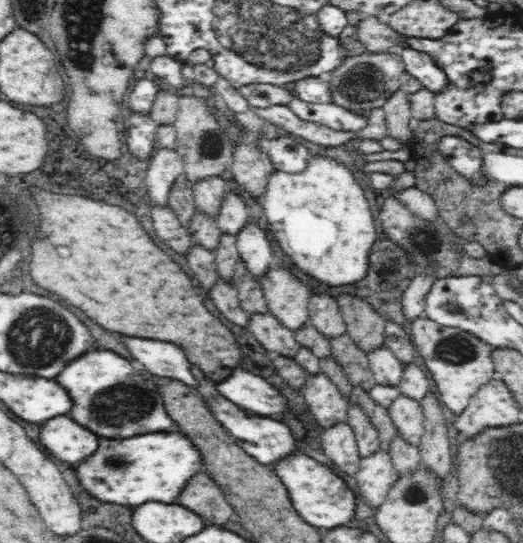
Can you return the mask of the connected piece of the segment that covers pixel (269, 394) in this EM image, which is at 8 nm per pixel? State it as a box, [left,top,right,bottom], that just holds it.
[216,369,286,418]

